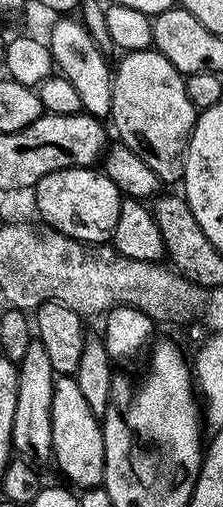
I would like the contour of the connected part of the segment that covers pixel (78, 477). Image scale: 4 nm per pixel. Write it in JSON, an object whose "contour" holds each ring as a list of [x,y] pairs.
{"contour":[[[57,375],[54,381],[52,459],[60,466],[61,473],[69,479],[67,482],[77,483],[72,484],[77,488],[87,489],[103,484],[106,465],[104,429],[97,415],[90,413],[90,405],[86,405],[86,397],[82,397],[75,378],[71,375]]]}

